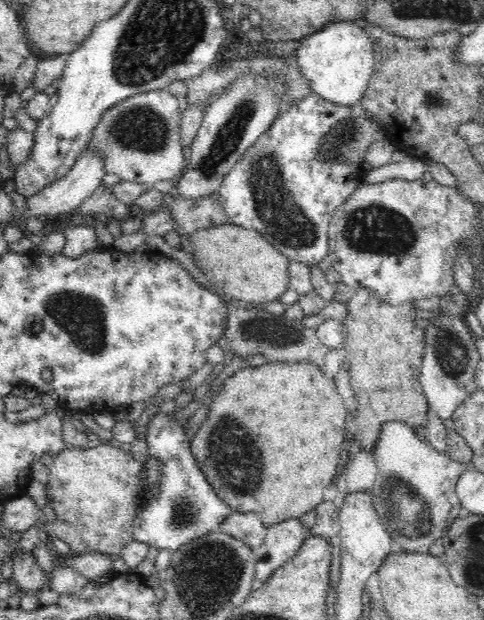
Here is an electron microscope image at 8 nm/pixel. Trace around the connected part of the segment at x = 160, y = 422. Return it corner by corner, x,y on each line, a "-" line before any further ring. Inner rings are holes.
157,413
148,425
147,452
150,458
162,462
156,488
159,494
153,504
144,506
141,514
133,521
135,540
155,546
157,549
175,552
183,544
201,538
209,532
221,531
221,522
231,514
232,509
219,499
213,487
207,482
193,451
191,438
187,436
187,423
180,424
171,413

